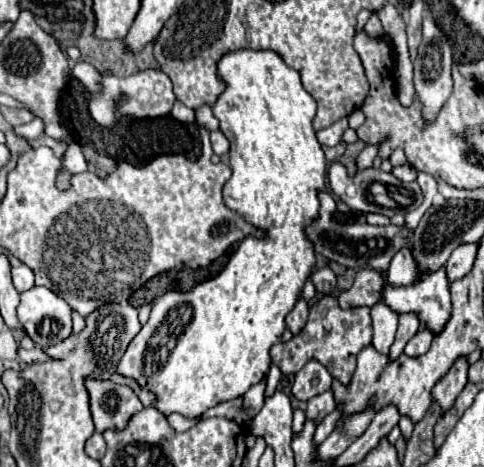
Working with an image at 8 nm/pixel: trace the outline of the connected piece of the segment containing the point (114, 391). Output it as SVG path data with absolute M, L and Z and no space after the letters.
M85 378L85 388L89 388L89 404L97 432L125 428L129 418L143 408L129 386L113 384L111 380Z

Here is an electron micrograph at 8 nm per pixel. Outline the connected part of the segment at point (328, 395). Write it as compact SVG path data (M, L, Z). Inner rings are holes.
M329 390L329 392L323 392L321 396L313 396L313 400L307 402L305 414L307 414L307 418L321 422L329 412L335 410L335 406L337 406L337 402L333 398L333 390Z

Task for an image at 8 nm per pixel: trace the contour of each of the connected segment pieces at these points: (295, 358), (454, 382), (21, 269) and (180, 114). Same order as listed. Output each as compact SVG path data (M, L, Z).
M323 296L317 304L313 304L305 328L297 336L293 336L287 344L277 344L271 348L271 362L279 366L283 376L293 376L309 360L315 358L331 372L331 376L347 384L355 372L355 358L363 348L371 344L371 336L373 336L373 328L367 306L343 310L337 304L337 298Z
M459 358L453 368L449 370L449 374L445 378L441 378L437 382L437 386L433 388L433 400L441 406L441 414L445 414L457 400L457 396L461 394L461 390L467 384L467 360Z
M19 264L11 270L11 276L13 276L13 286L17 292L25 292L29 288L33 288L33 280L35 280L35 274L31 268L27 268L25 264Z
M176 101L175 104L173 105L173 108L171 110L171 115L175 119L177 119L183 123L190 124L190 123L195 122L194 110L186 107L180 101Z

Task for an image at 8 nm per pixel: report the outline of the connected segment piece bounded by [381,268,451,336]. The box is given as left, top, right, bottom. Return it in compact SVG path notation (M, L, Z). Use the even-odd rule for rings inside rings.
M445 268L429 274L421 282L407 288L385 286L381 290L383 302L397 314L413 312L419 316L421 324L433 332L433 336L441 334L451 316L451 298L449 298L449 282Z

